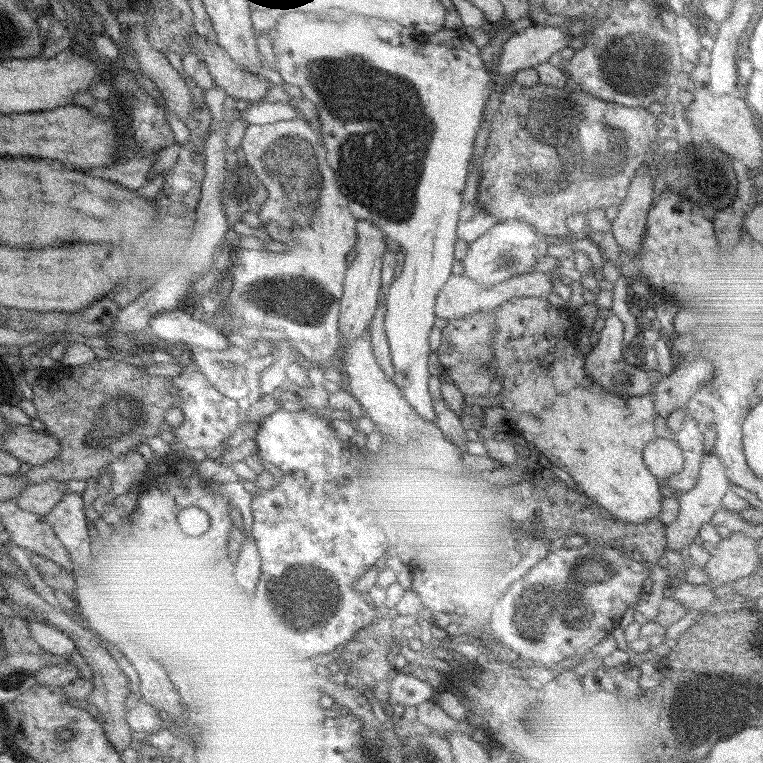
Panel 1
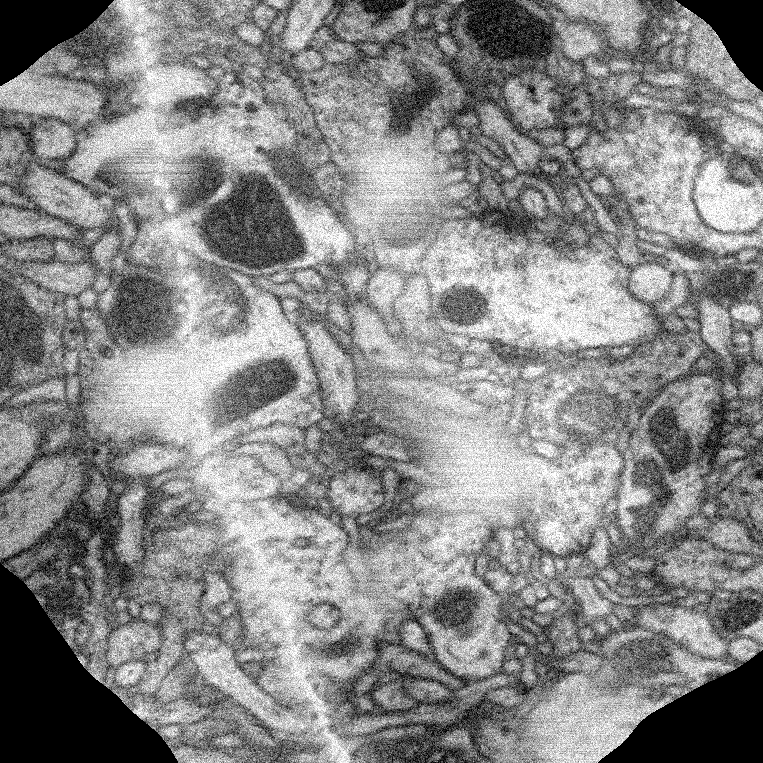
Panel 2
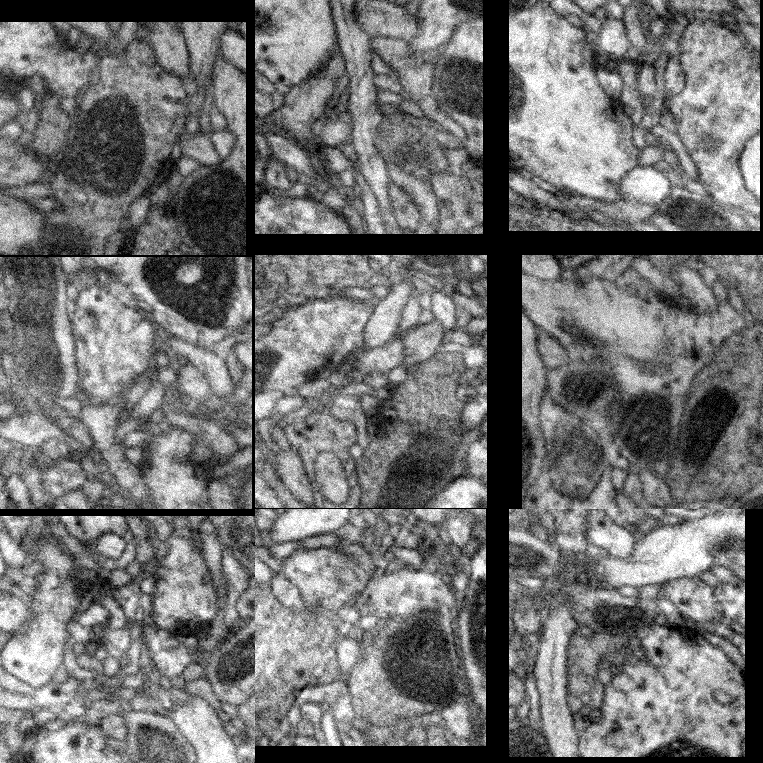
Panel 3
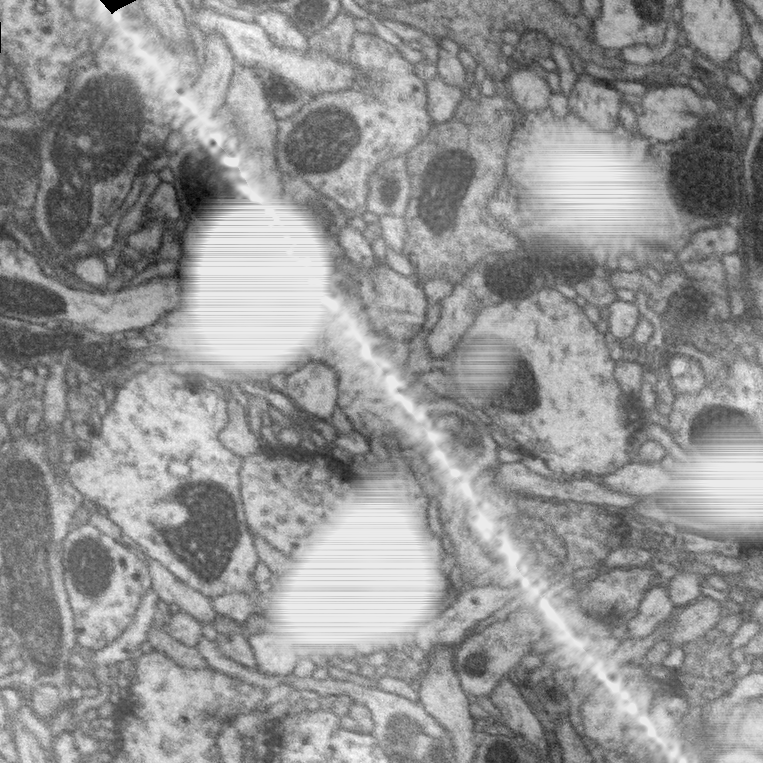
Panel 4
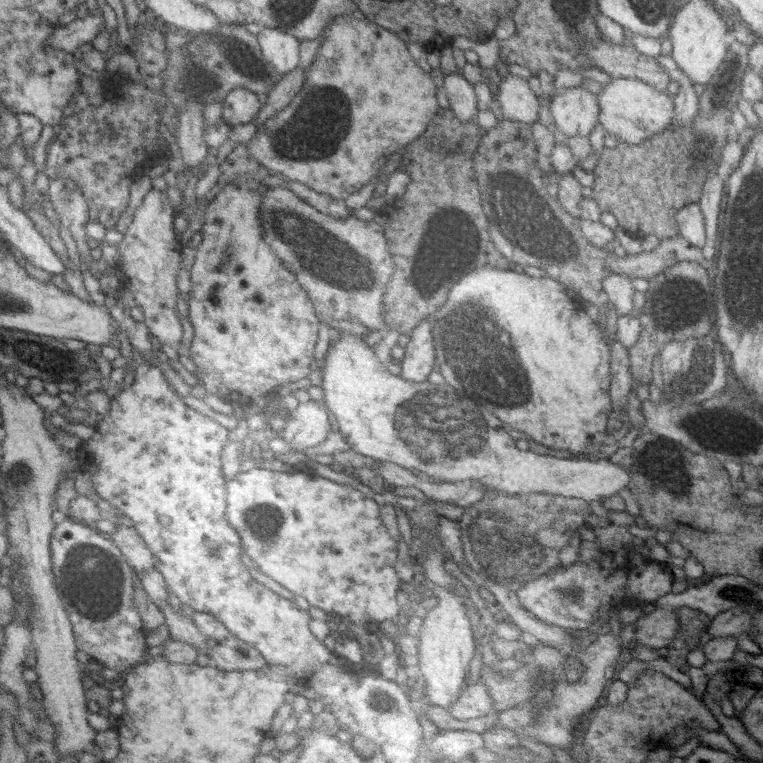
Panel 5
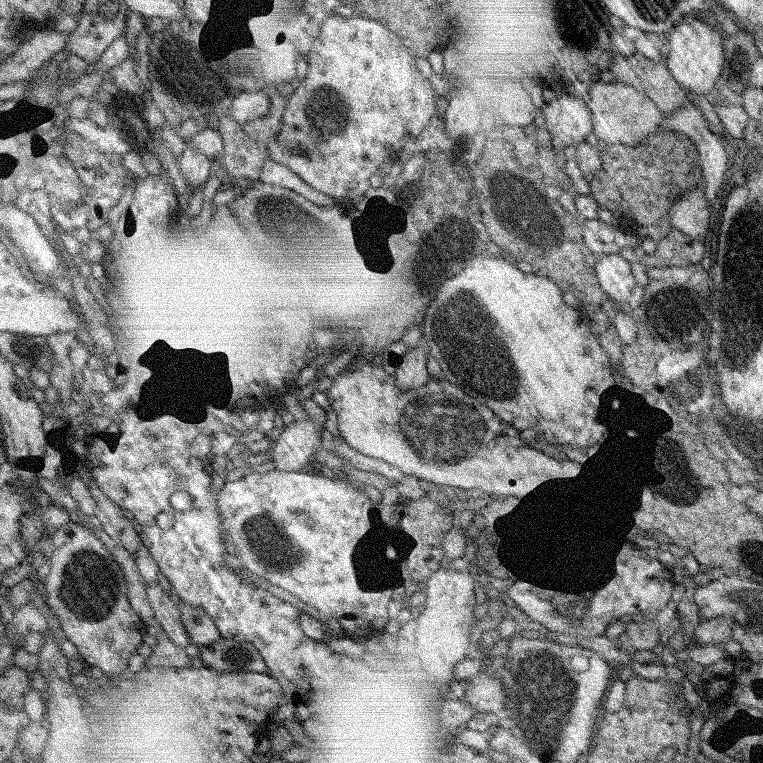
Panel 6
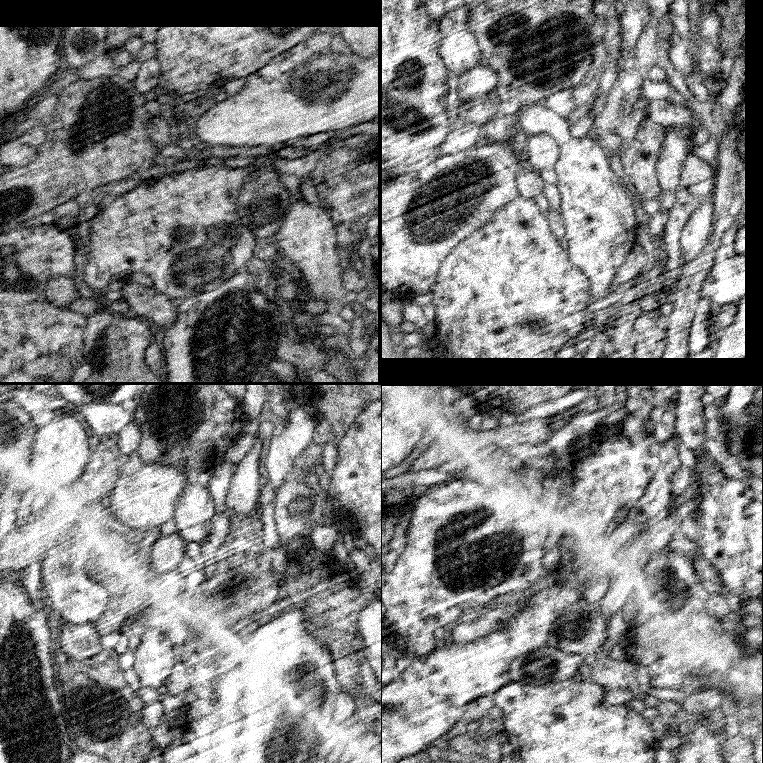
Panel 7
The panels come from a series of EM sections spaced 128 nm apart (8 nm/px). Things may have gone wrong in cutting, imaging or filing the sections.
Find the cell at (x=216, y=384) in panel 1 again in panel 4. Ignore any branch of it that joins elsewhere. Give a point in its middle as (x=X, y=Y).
(x=175, y=331)

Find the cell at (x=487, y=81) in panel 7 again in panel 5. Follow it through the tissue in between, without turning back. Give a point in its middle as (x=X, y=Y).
(x=238, y=107)

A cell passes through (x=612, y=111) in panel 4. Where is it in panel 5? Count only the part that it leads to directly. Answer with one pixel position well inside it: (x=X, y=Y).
(x=573, y=110)

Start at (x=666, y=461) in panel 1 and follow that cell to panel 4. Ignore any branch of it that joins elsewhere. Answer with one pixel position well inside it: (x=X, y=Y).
(x=637, y=479)

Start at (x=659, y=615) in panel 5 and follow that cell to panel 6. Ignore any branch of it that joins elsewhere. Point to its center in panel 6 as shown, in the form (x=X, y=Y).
(x=644, y=637)

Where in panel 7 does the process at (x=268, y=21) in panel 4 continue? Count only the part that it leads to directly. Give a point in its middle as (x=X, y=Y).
(x=460, y=50)

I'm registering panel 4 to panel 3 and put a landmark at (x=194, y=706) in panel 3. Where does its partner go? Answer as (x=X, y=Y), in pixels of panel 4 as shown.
(x=441, y=689)

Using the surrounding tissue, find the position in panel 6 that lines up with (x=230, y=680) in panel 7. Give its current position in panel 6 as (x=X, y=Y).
(x=539, y=291)

